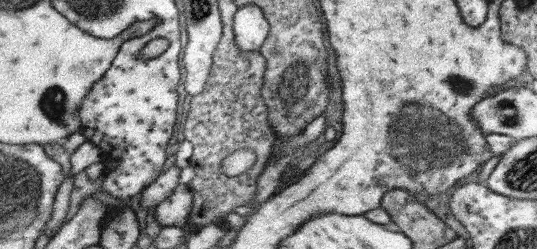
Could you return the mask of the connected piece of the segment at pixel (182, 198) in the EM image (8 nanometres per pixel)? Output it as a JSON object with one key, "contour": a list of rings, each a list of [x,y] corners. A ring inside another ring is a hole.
{"contour":[[[181,184],[169,198],[165,199],[165,202],[157,206],[155,220],[161,224],[161,228],[171,225],[182,227],[188,224],[194,202],[193,191],[189,184]]]}

